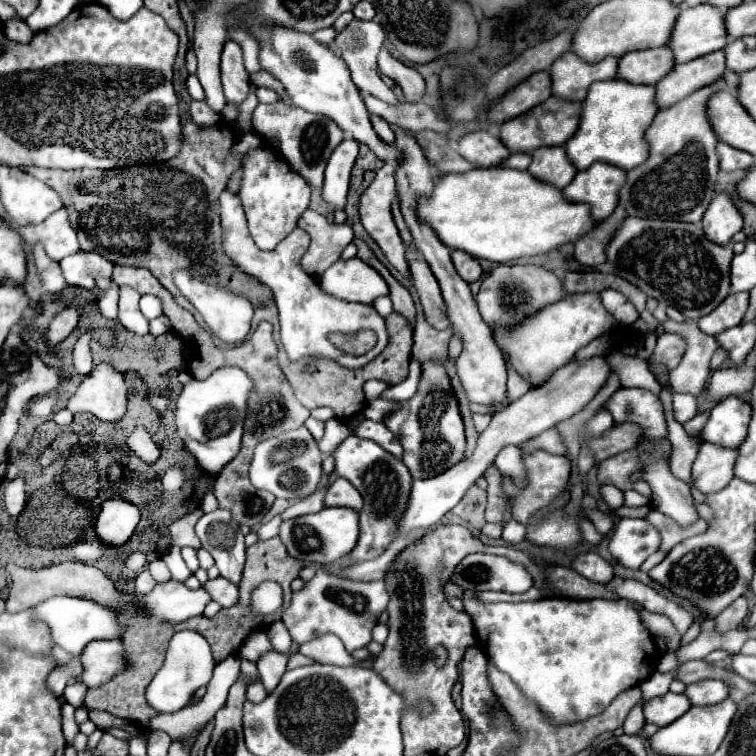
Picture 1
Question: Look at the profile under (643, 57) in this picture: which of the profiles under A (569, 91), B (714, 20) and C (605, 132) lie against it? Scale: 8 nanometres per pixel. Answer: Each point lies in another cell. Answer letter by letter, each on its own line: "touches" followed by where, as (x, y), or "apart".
A: touches (617, 67)
B: touches (672, 53)
C: touches (633, 83)

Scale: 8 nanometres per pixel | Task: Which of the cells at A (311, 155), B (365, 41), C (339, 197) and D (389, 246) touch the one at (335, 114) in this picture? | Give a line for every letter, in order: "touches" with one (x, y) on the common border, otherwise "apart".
A: touches (323, 116)
B: touches (348, 70)
C: touches (353, 138)
D: touches (391, 162)

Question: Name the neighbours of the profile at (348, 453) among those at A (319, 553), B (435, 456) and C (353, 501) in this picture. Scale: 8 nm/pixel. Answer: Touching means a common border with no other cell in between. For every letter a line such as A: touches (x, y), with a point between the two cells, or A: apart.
A: touches (358, 535)
B: touches (407, 468)
C: touches (355, 488)

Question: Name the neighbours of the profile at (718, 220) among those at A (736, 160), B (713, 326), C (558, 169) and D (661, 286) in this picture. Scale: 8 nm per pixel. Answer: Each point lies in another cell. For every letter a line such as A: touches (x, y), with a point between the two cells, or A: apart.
A: apart
B: apart
C: apart
D: touches (709, 239)

